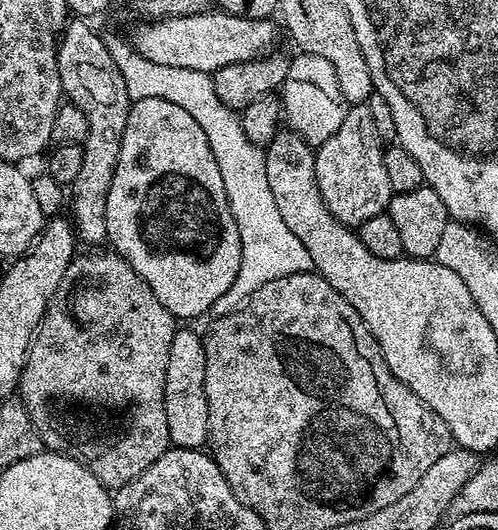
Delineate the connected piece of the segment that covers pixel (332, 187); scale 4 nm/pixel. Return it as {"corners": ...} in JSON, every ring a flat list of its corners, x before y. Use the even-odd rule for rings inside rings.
{"corners":[[365,104,350,107,341,128,315,150,315,175,321,200,343,226,357,228,365,220,384,213,391,199,389,175,385,173,385,143,377,136,373,112]]}

